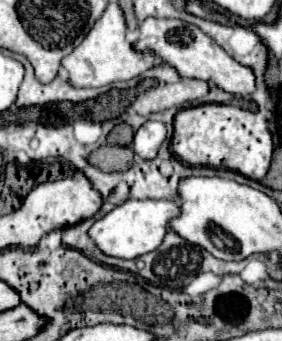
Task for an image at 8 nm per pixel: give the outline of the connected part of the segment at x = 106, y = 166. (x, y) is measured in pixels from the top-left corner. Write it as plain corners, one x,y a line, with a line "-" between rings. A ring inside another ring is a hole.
100,146
90,156
88,162
102,172
122,172
134,164
134,152
124,146

